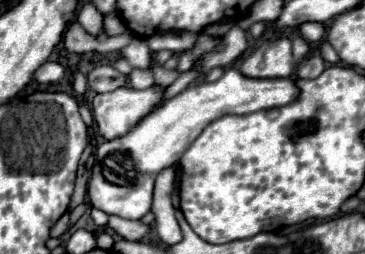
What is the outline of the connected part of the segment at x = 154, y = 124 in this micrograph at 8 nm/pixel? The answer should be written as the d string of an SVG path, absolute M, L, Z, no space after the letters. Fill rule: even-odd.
M228 68L216 82L188 86L164 106L148 114L130 132L96 148L96 164L92 168L92 178L88 184L90 204L104 210L106 214L140 220L152 206L156 176L182 158L182 154L200 136L206 124L218 120L224 114L250 114L266 108L286 106L298 100L298 96L300 90L296 86L296 80L292 78L256 80L242 76L234 68Z

